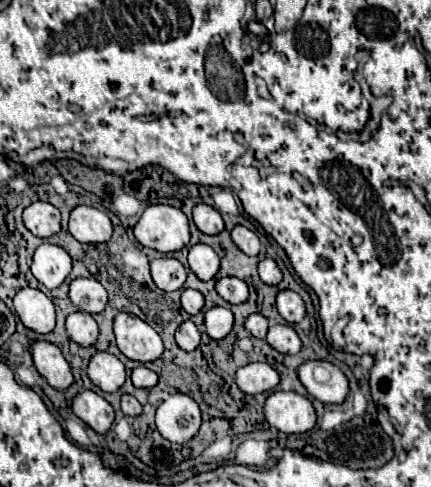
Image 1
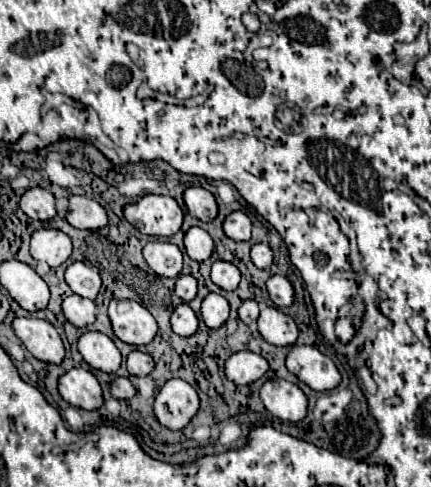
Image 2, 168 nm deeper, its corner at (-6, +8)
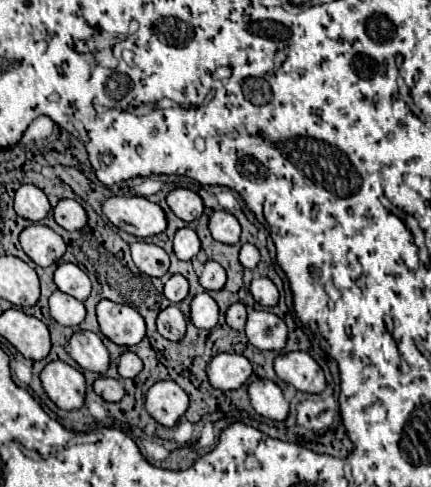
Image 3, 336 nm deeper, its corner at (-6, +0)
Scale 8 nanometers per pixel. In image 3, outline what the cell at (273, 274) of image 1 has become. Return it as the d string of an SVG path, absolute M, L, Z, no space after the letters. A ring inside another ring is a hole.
M242 244L240 248L240 264L244 268L254 268L260 262L260 252L254 244Z

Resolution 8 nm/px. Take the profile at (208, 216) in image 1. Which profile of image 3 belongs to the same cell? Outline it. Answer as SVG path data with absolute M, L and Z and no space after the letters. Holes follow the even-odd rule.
M174 188L172 192L168 192L166 204L184 222L196 220L202 214L202 210L204 210L202 198L196 192L186 190L186 188Z

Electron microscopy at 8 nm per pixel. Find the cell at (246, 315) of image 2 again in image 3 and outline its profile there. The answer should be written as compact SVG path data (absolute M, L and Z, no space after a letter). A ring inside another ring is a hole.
M240 302L232 304L232 306L226 310L224 316L226 316L226 324L228 324L232 330L244 330L246 316L248 316L244 304L240 304Z

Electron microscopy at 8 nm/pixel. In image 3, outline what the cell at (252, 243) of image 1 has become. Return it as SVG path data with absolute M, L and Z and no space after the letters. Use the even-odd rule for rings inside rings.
M214 210L208 218L208 228L210 228L212 238L224 244L236 244L242 232L238 220L226 210Z

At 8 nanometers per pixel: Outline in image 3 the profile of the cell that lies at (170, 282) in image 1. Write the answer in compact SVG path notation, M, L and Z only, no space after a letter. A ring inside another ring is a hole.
M134 242L134 244L130 244L130 250L132 250L134 264L144 274L160 278L168 272L170 260L168 260L168 254L160 246L148 244L148 242Z

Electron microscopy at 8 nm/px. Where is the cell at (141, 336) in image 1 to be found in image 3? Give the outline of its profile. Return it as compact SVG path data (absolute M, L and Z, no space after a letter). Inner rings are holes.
M100 300L96 306L96 316L100 332L120 346L138 344L144 334L144 318L128 304L116 304L110 300Z

